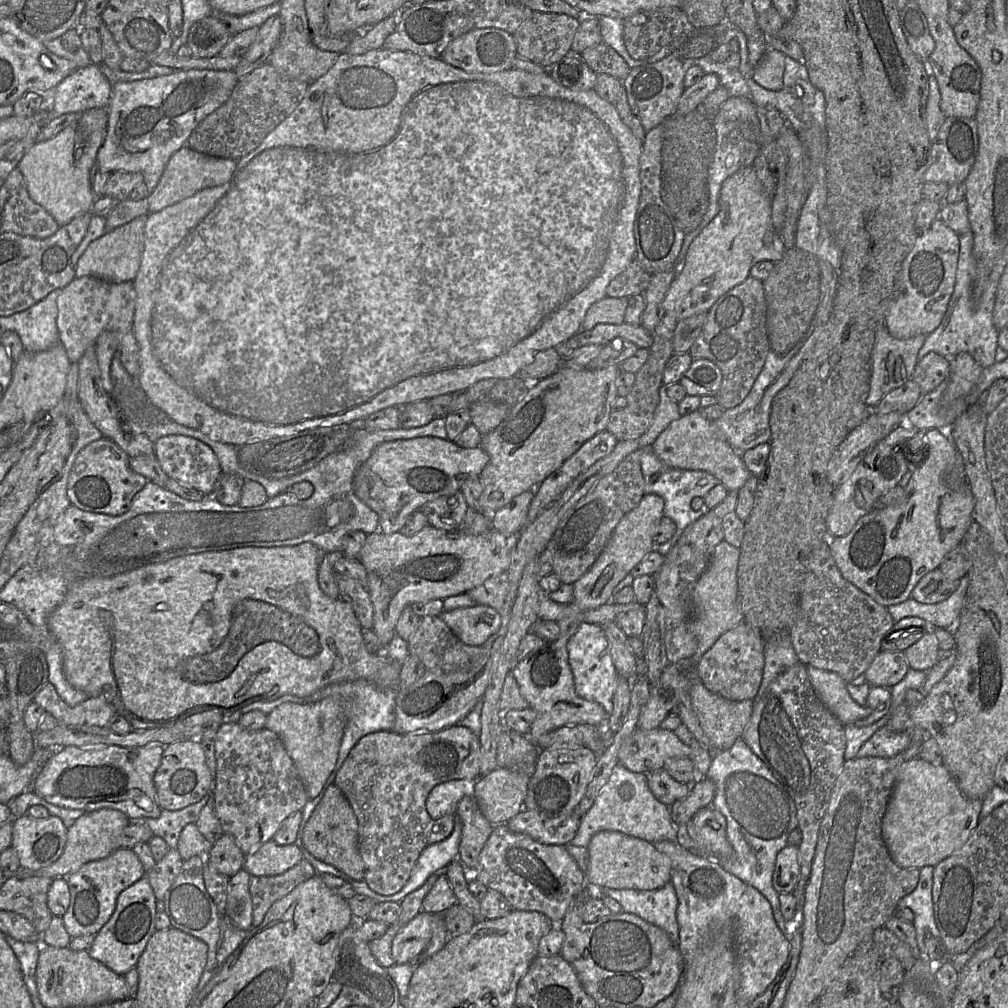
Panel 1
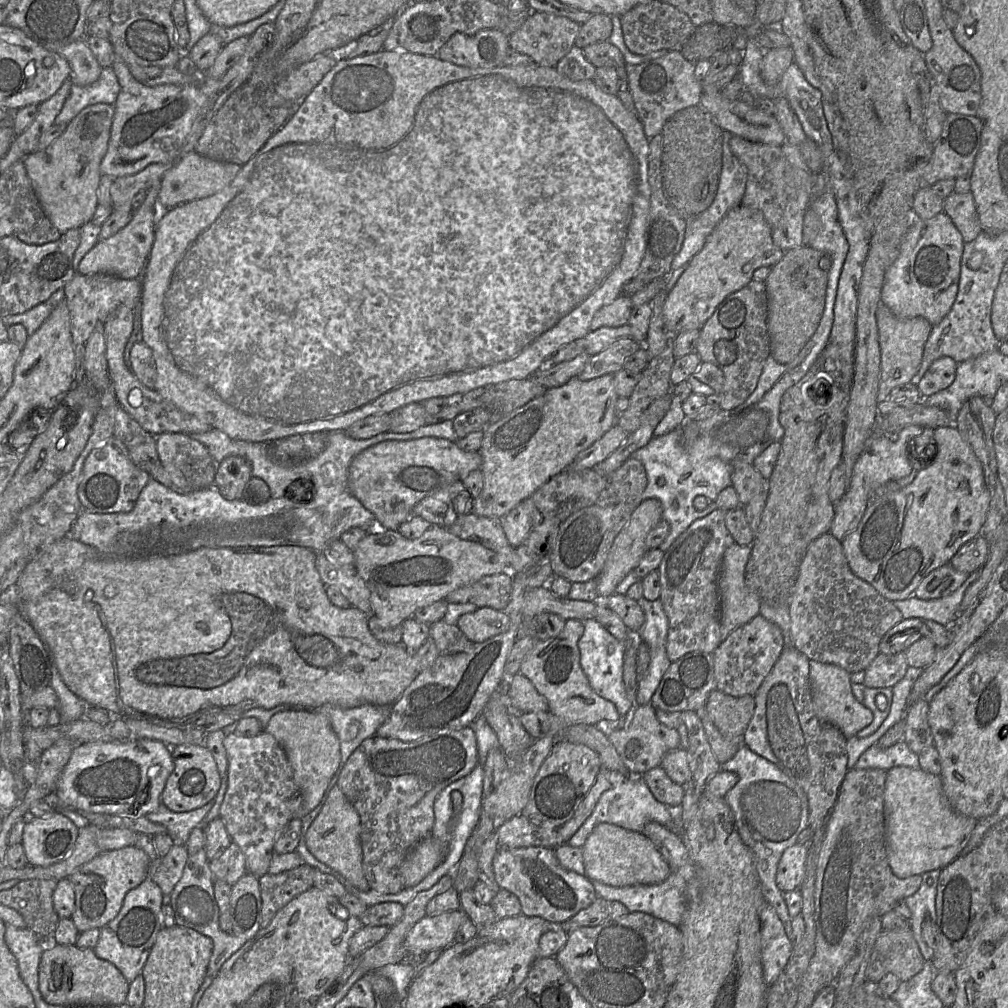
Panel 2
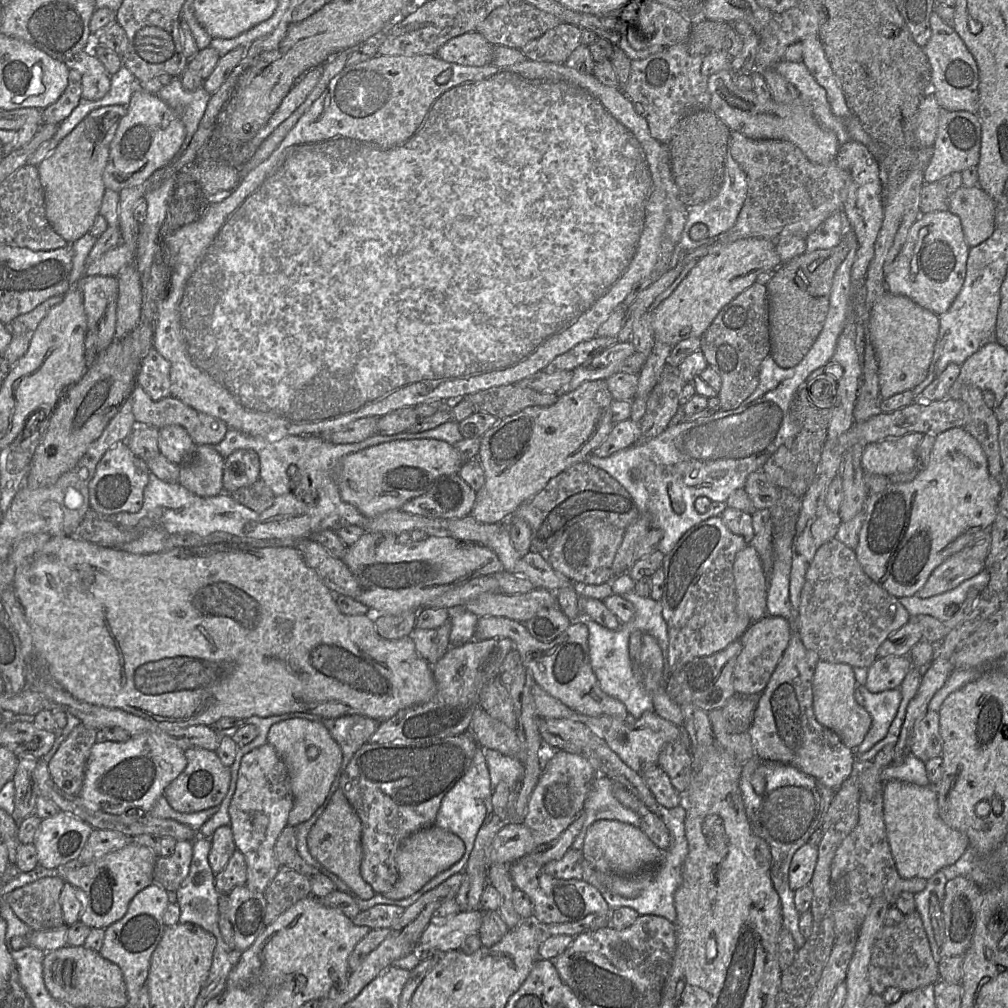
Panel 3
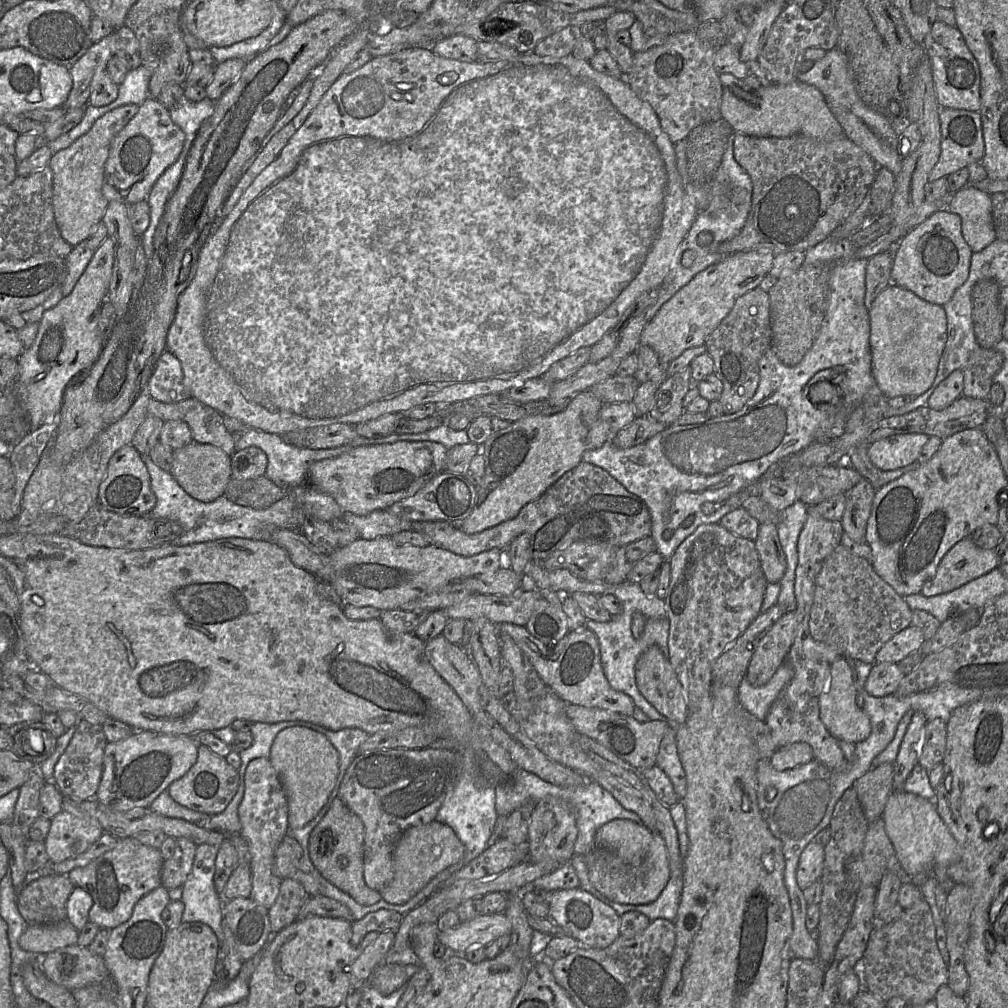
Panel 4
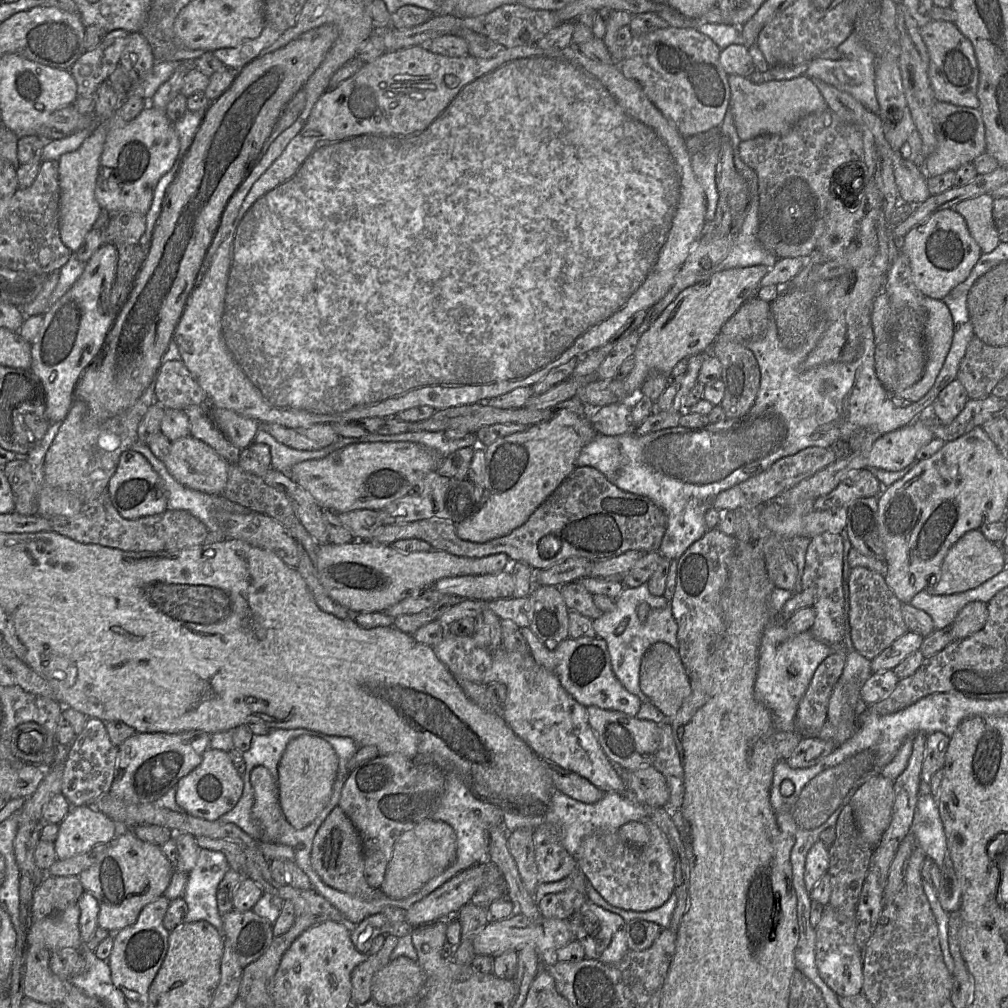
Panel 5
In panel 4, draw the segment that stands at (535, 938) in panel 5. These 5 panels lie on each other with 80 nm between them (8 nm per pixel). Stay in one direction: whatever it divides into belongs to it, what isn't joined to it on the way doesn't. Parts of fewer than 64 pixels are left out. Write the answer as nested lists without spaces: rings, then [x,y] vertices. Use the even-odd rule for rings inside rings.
[[[482,914],[459,923],[453,928],[439,931],[438,942],[452,953],[465,953],[474,946],[487,946],[503,935],[510,935],[511,922],[504,914]]]

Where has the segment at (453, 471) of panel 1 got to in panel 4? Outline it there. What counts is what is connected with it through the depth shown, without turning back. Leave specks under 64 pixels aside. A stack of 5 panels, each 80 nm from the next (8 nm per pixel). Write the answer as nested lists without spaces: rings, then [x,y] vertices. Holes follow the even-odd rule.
[[[397,441],[354,447],[337,457],[313,462],[307,482],[330,495],[345,514],[366,515],[374,510],[388,509],[394,503],[414,495],[426,482],[445,471],[448,449],[434,441]]]

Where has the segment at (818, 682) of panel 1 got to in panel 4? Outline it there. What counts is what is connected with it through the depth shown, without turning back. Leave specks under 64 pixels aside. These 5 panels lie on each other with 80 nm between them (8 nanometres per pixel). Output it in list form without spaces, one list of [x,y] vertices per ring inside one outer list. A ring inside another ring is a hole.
[[[840,658],[831,665],[827,687],[819,698],[820,719],[838,740],[854,744],[864,741],[871,732],[870,719],[864,710],[857,706],[856,695],[851,665],[846,658]]]

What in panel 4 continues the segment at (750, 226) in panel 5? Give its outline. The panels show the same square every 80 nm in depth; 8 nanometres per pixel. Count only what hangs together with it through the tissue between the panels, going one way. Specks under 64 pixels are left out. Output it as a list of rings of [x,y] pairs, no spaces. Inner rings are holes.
[[[732,132],[728,138],[721,165],[715,175],[713,183],[710,185],[710,203],[706,209],[699,211],[688,234],[676,249],[673,256],[672,268],[659,287],[659,296],[655,303],[645,312],[647,323],[652,320],[661,306],[690,282],[695,275],[707,267],[720,262],[725,256],[729,255],[720,253],[718,251],[719,245],[735,237],[746,222],[751,209],[752,181],[749,174],[735,160],[733,143],[734,132]],[[688,249],[695,250],[697,252],[697,258],[690,266],[682,268],[680,265],[681,255]]]

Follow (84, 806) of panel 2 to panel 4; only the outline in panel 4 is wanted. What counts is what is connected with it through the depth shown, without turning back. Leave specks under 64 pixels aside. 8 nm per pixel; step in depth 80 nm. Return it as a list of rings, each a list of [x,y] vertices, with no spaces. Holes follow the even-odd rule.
[[[134,731],[129,737],[123,740],[113,743],[108,742],[104,750],[103,771],[95,799],[106,805],[107,807],[118,811],[130,811],[136,808],[149,808],[149,806],[160,795],[162,791],[164,791],[165,789],[167,790],[167,788],[173,781],[182,777],[195,764],[198,756],[199,745],[202,744],[197,743],[197,741],[193,737],[186,734],[165,734],[153,731]]]

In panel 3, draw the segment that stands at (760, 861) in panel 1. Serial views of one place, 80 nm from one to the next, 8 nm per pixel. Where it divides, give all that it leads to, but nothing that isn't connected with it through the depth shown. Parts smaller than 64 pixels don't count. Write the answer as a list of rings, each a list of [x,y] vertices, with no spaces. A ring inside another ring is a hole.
[[[759,757],[751,758],[743,764],[740,790],[752,831],[764,839],[770,847],[772,855],[770,877],[779,896],[783,926],[788,929],[796,948],[799,949],[805,944],[806,938],[803,937],[799,929],[800,913],[794,903],[795,892],[789,886],[789,867],[795,852],[808,843],[814,831],[821,828],[824,815],[836,790],[826,787],[796,767],[774,761],[765,761]],[[760,764],[765,766],[764,794],[758,794],[751,782],[751,776]]]

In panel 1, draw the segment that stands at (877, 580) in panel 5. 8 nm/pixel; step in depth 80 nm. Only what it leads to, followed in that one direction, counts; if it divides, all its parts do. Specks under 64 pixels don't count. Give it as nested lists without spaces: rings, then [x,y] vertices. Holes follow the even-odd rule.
[[[830,538],[812,552],[802,582],[799,611],[789,632],[792,646],[801,663],[835,672],[846,683],[851,683],[869,668],[873,659],[881,651],[883,636],[894,624],[895,622],[885,606],[878,604],[842,576],[830,550]]]

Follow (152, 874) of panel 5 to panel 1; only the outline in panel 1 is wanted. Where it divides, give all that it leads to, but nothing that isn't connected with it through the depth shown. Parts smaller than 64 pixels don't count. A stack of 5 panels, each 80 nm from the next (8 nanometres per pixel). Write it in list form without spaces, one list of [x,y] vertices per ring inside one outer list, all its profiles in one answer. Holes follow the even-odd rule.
[[[119,848],[109,856],[90,861],[68,875],[66,879],[70,891],[70,904],[61,917],[71,938],[96,935],[112,916],[119,894],[144,876],[146,871],[131,848]]]

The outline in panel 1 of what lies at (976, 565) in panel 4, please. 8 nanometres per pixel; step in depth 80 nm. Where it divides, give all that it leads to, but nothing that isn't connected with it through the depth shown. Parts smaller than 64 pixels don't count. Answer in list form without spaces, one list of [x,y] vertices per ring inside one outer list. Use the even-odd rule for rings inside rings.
[[[936,568],[924,576],[914,587],[910,598],[924,604],[934,604],[949,598],[958,588],[958,580],[950,580]]]

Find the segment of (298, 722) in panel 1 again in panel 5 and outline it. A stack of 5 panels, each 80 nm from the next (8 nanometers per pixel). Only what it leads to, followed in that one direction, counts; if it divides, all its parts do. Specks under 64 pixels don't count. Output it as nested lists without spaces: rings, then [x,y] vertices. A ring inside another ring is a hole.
[[[302,734],[288,743],[278,766],[278,789],[282,811],[294,828],[308,826],[325,807],[331,796],[338,768],[337,753],[323,738]]]

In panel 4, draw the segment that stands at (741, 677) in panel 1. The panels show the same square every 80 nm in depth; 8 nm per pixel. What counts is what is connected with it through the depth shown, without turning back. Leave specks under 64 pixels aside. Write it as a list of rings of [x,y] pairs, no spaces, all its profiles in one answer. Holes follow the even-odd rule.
[[[795,611],[784,614],[776,621],[759,639],[753,652],[745,678],[754,687],[760,687],[768,683],[773,677],[778,667],[785,662],[786,656],[794,641],[798,627],[798,620]]]

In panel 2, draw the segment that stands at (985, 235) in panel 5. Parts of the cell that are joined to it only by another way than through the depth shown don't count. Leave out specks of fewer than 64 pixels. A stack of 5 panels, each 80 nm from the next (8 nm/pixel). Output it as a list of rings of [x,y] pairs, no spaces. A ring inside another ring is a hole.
[[[953,192],[944,199],[943,212],[951,218],[965,243],[975,240],[983,232],[971,192]]]

